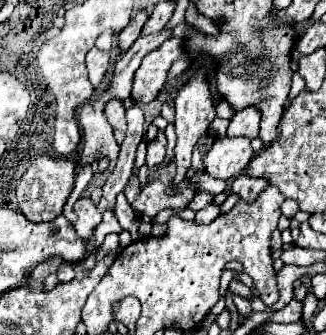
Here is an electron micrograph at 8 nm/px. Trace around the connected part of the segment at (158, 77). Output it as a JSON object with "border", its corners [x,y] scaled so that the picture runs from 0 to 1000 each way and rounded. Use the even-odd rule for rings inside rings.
{"border":[[[543,107],[500,125],[500,137],[488,137],[482,149],[457,155],[439,173],[426,209],[414,215],[402,293],[463,304],[482,287],[482,275],[500,263],[525,191],[567,155],[574,155],[567,125],[561,113],[543,113]]]}

